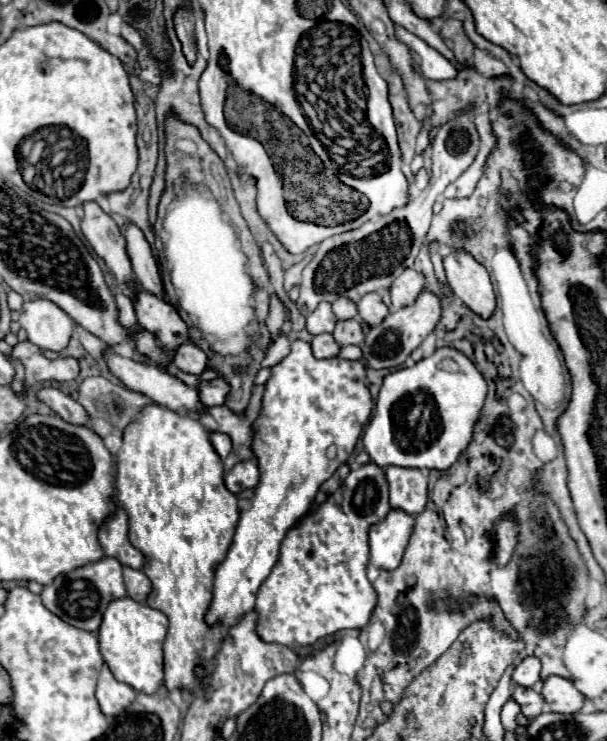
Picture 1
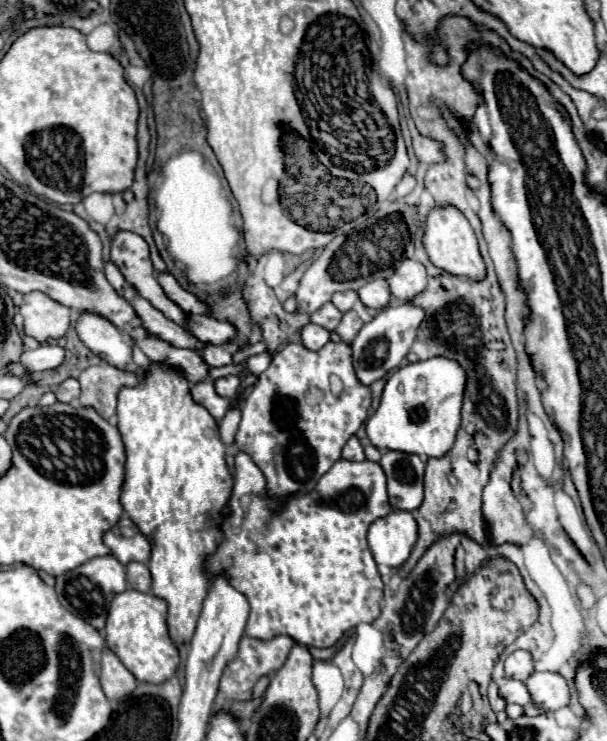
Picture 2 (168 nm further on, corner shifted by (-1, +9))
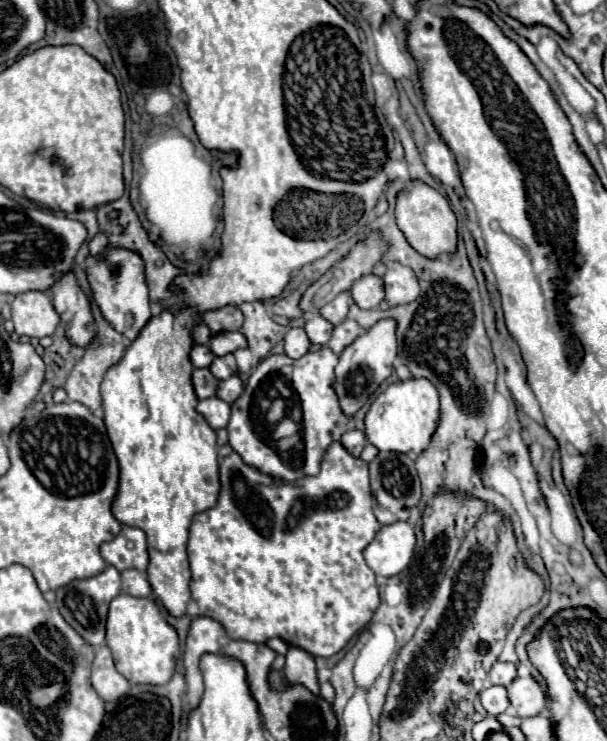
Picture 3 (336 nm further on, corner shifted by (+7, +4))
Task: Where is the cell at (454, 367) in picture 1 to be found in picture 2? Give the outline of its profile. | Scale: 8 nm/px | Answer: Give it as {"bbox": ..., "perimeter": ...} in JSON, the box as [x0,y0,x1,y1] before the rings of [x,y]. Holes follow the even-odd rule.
{"bbox":[366,357,468,457],"perimeter":[[[432,357],[396,369],[384,387],[380,407],[366,421],[366,435],[376,449],[392,449],[426,457],[444,457],[460,429],[468,375],[464,367],[448,357]]]}

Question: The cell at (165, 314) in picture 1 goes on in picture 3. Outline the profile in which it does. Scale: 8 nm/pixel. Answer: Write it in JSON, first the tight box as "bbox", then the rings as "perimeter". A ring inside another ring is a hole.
{"bbox":[208,332,248,356],"perimeter":[[[220,332],[220,334],[212,336],[208,346],[212,348],[212,352],[216,356],[226,356],[240,348],[248,348],[248,340],[242,332]]]}

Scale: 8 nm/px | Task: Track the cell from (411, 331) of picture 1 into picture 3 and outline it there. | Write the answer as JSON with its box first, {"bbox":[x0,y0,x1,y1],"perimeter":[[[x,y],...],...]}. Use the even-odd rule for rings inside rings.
{"bbox":[334,320,396,416],"perimeter":[[[380,320],[370,330],[366,330],[360,338],[356,338],[342,354],[334,368],[336,382],[334,392],[340,402],[340,410],[344,416],[354,416],[368,398],[378,390],[378,386],[392,374],[392,362],[396,358],[396,322],[394,320]]]}

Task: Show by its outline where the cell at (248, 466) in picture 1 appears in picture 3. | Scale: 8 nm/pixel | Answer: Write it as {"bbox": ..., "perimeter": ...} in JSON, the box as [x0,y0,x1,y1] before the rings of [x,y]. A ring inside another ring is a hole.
{"bbox":[188,442,380,656],"perimeter":[[[332,442],[320,462],[320,472],[316,476],[304,476],[296,482],[282,482],[282,480],[274,480],[272,476],[262,474],[260,470],[244,464],[240,454],[232,452],[220,460],[220,486],[222,488],[220,488],[216,506],[196,514],[192,520],[192,526],[190,526],[190,542],[188,542],[188,558],[190,558],[190,570],[192,570],[190,592],[200,608],[200,614],[210,616],[216,622],[220,622],[232,640],[248,640],[254,644],[264,644],[268,638],[278,636],[284,642],[298,646],[312,656],[338,654],[360,630],[366,628],[366,624],[372,620],[372,616],[380,604],[376,576],[364,562],[364,554],[362,554],[364,548],[374,540],[376,532],[380,530],[380,522],[376,520],[376,516],[372,512],[374,500],[372,500],[370,480],[368,480],[368,462],[352,456],[340,442]]]}

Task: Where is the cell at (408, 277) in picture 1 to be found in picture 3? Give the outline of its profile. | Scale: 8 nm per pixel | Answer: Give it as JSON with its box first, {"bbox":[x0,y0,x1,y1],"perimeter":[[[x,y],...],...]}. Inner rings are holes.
{"bbox":[384,262,420,306],"perimeter":[[[398,262],[390,264],[386,274],[384,274],[384,284],[386,284],[386,302],[388,306],[400,306],[416,300],[420,294],[420,286],[416,280],[416,274],[412,268],[402,266]]]}

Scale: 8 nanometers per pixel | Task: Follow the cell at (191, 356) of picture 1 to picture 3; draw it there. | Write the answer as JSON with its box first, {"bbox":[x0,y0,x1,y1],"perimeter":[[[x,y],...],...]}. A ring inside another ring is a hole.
{"bbox":[210,354,238,380],"perimeter":[[[228,354],[228,356],[222,356],[222,358],[216,358],[212,364],[210,364],[210,370],[212,374],[218,378],[218,380],[226,380],[230,376],[234,376],[238,372],[238,366],[236,366],[236,358],[234,354]]]}

